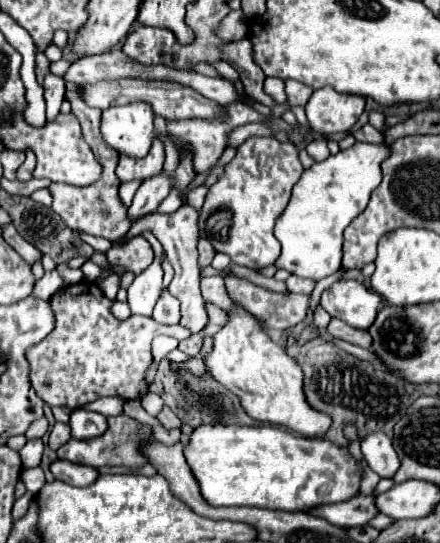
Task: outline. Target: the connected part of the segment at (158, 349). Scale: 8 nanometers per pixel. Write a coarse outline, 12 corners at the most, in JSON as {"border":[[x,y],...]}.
{"border":[[157,336],[153,340],[153,366],[145,374],[153,384],[161,360],[165,360],[177,342],[169,336]]}

